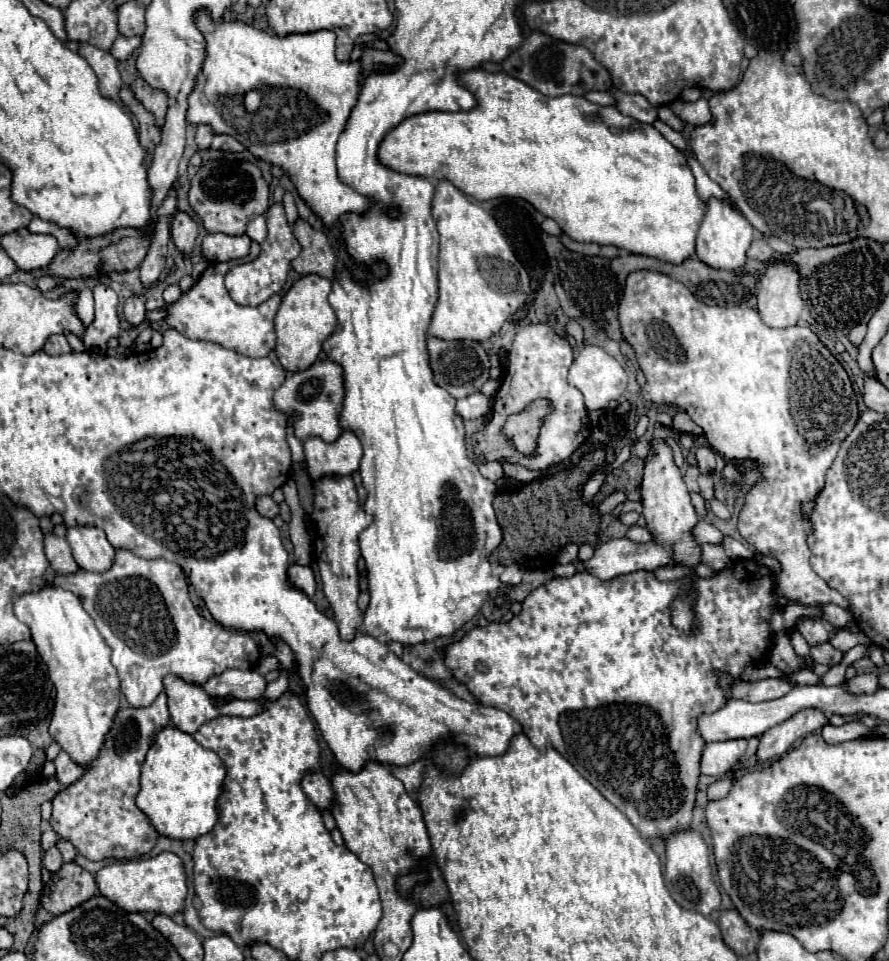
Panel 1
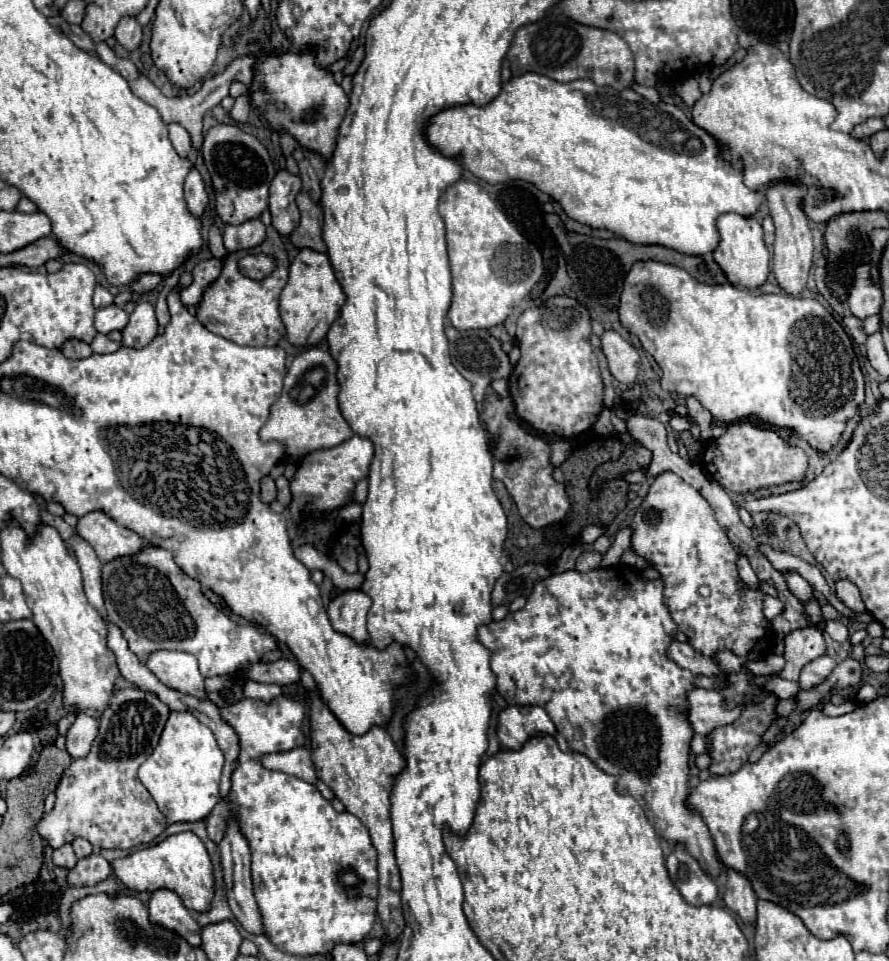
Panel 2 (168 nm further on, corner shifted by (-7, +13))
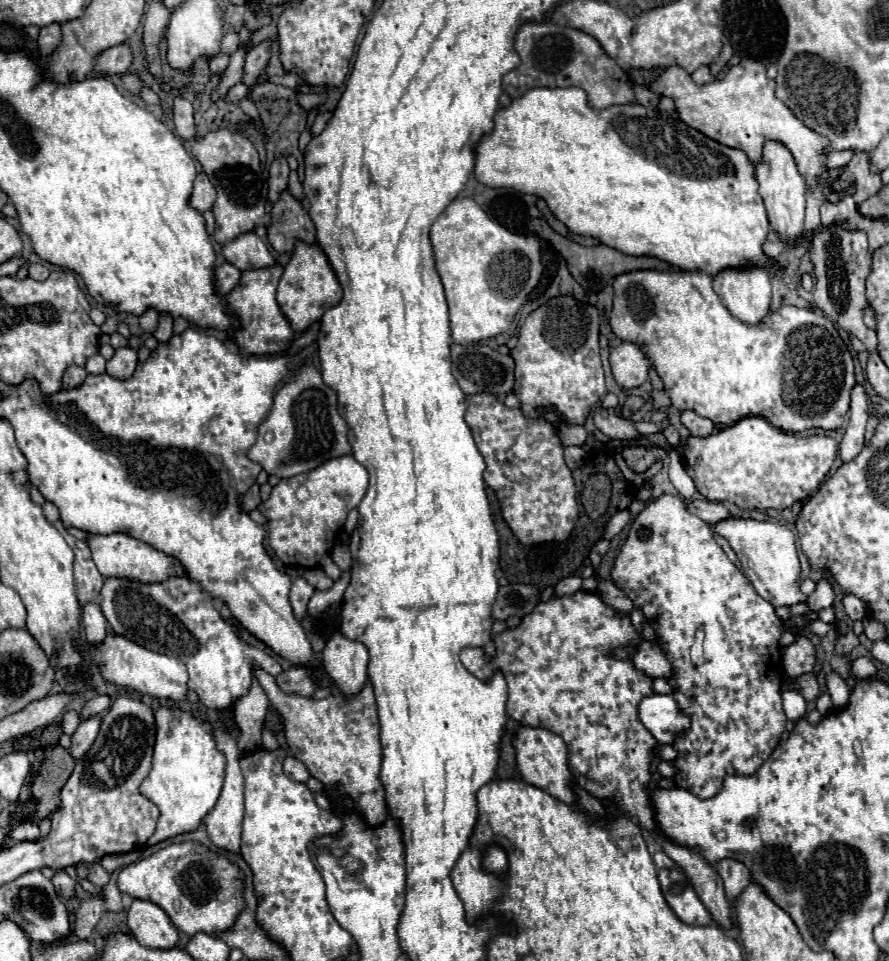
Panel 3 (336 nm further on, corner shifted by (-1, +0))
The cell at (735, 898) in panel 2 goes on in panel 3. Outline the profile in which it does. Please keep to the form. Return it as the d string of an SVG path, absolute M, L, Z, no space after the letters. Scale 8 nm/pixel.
M730 857L720 859L720 863L714 863L714 869L720 873L720 877L724 881L726 897L730 901L734 901L746 889L746 885L752 881L748 867L736 859L730 859Z

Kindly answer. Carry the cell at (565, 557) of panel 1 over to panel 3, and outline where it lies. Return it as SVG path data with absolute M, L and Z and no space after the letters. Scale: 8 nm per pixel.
M623 510L616 513L606 524L603 538L611 540L629 523L631 519L629 510Z

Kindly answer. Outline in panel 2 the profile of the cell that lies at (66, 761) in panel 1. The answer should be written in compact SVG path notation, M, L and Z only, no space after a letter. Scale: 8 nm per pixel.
M78 714L76 722L66 734L66 752L78 760L90 752L90 746L98 734L98 720L88 714Z

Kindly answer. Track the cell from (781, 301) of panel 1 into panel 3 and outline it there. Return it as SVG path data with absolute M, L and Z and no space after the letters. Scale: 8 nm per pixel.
M776 141L764 143L762 159L756 163L756 181L760 183L760 197L764 199L770 227L778 231L784 241L794 241L796 237L800 237L804 227L806 185L804 185L804 177L796 167L792 153L788 151L788 147L784 147L784 143L776 143Z

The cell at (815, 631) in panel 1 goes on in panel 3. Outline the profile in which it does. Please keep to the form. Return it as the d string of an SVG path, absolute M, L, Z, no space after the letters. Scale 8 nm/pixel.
M728 517L714 525L714 531L724 537L730 547L734 549L738 561L750 583L754 585L756 593L770 601L774 607L780 605L796 605L806 601L806 595L800 593L800 559L796 551L796 535L792 529L758 519L744 519L744 517Z

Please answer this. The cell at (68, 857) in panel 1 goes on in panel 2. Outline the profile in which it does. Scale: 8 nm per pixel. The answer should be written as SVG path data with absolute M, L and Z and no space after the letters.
M76 838L72 842L72 848L74 848L74 852L76 852L78 858L84 858L84 856L92 854L92 844L88 840L84 840L84 838Z

